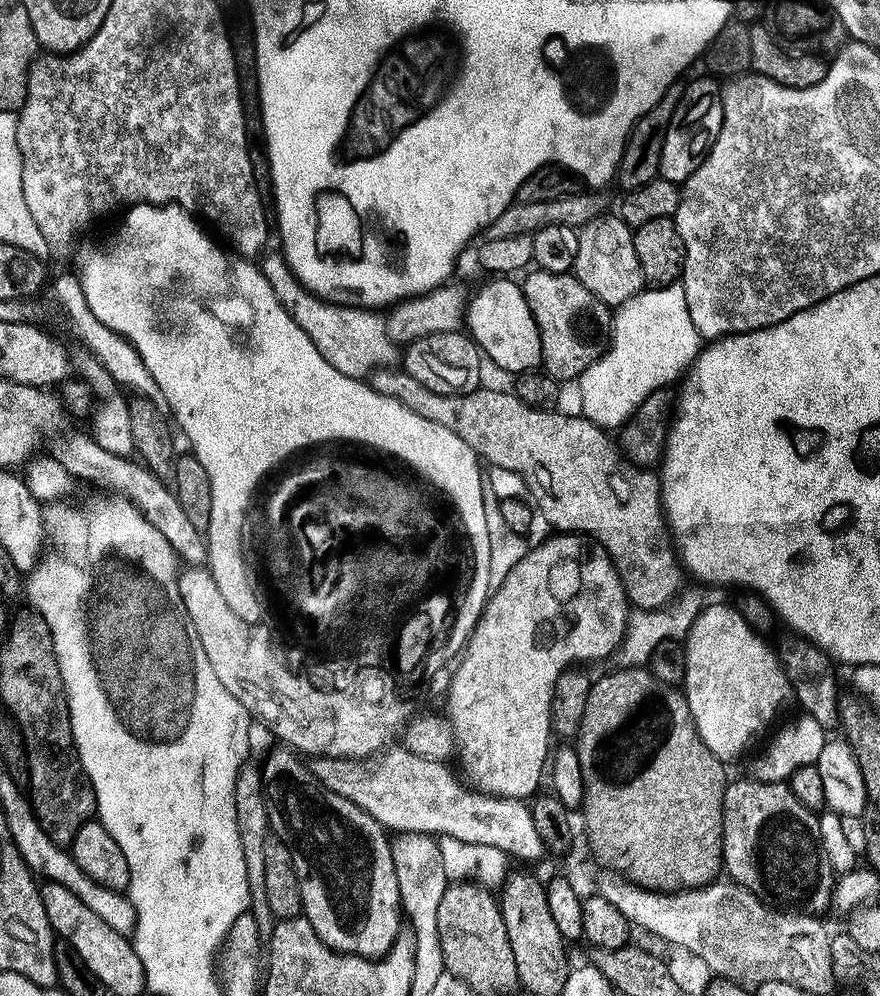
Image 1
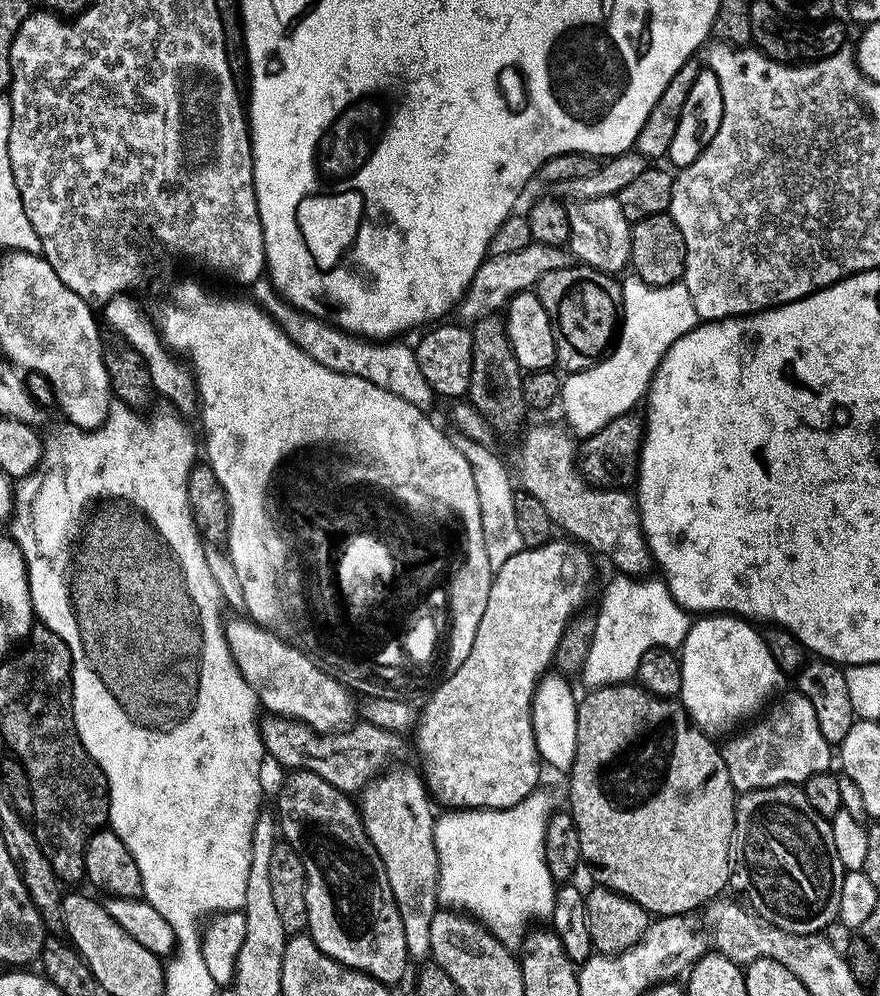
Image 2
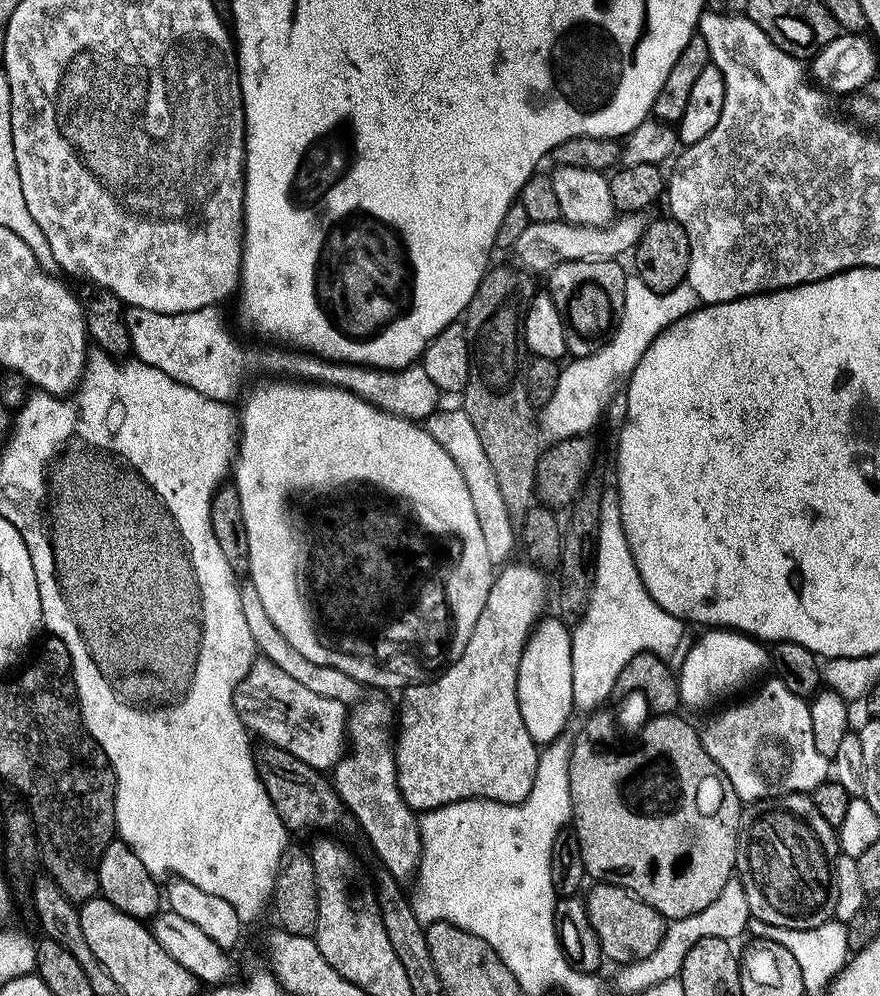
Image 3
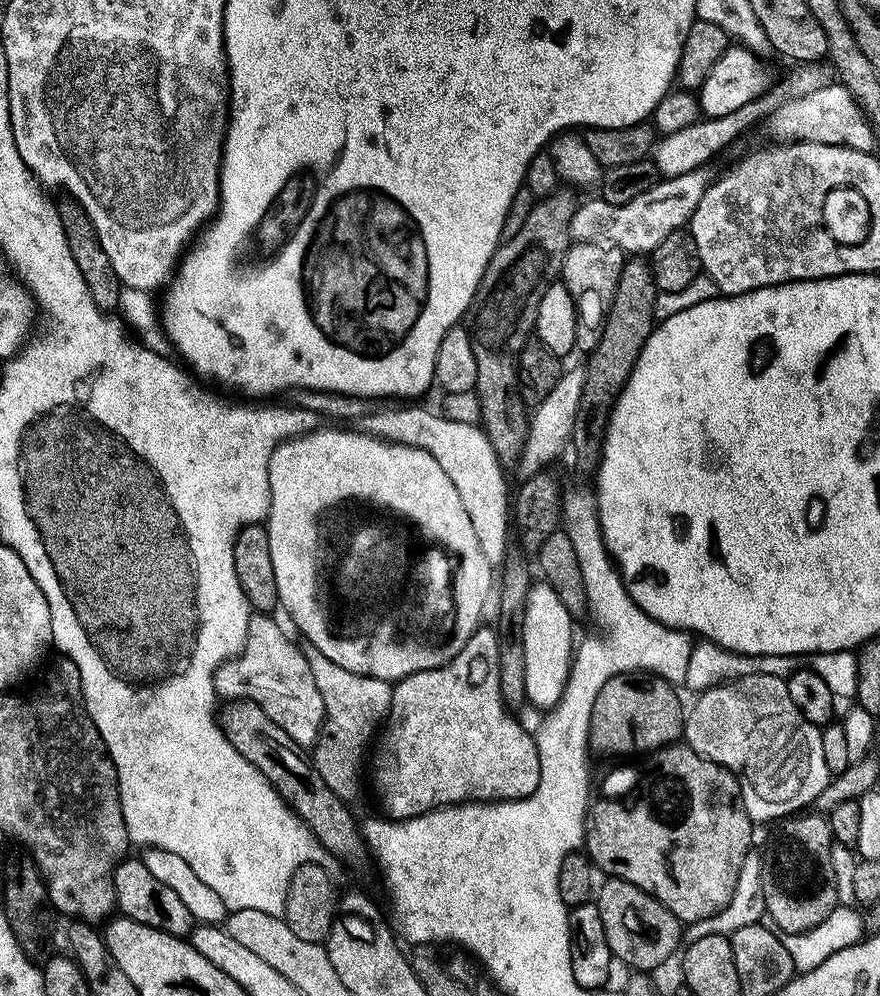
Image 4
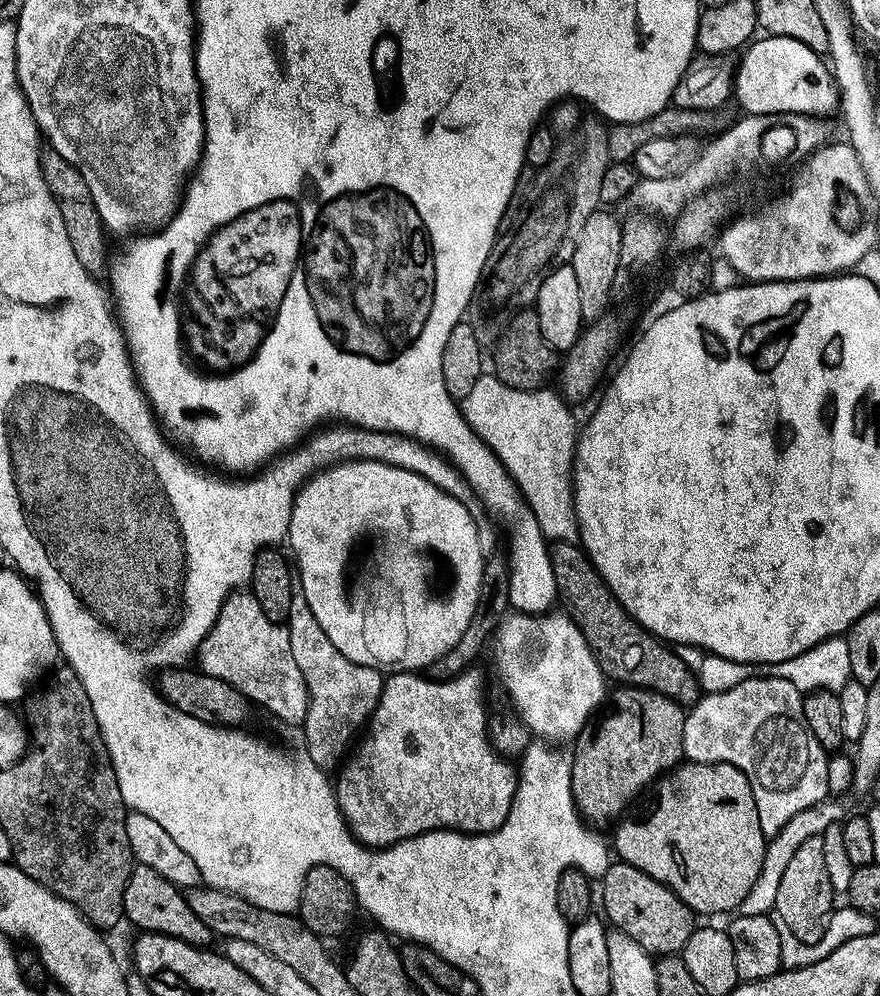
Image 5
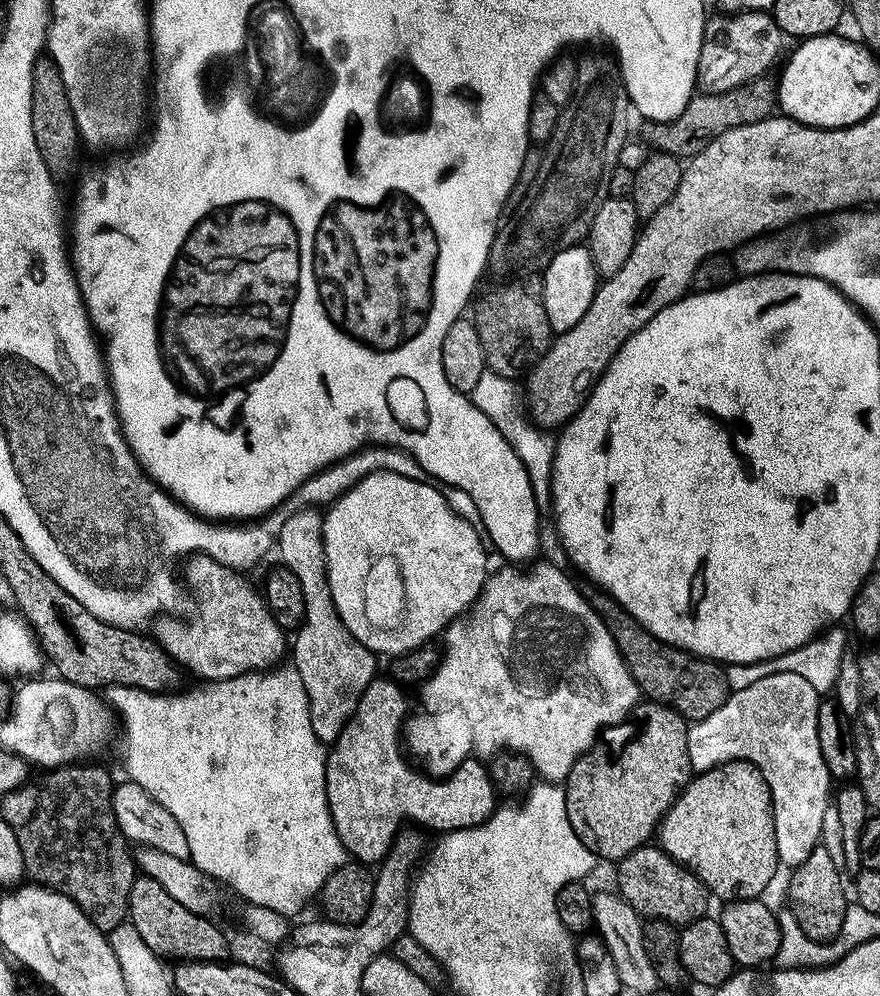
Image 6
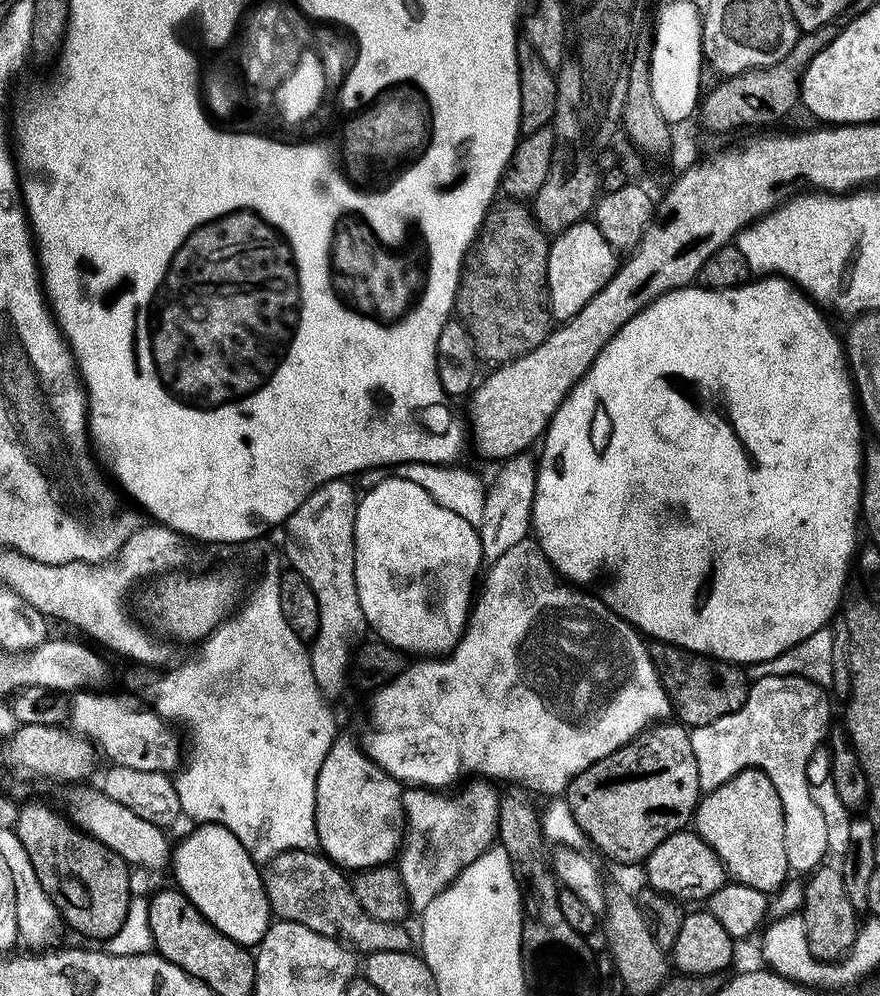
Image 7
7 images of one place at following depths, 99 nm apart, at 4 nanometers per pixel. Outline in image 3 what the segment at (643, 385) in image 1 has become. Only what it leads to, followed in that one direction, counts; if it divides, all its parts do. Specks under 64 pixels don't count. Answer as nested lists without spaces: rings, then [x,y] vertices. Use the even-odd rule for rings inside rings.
[[[629,275],[624,312],[620,315],[616,331],[612,333],[611,340],[592,356],[577,356],[561,367],[558,387],[550,397],[550,402],[546,402],[542,409],[543,431],[547,435],[549,432],[553,441],[569,440],[571,436],[591,433],[591,428],[602,420],[609,405],[613,403],[612,395],[615,394],[616,387],[619,384],[621,387],[632,375],[654,338],[658,338],[658,334],[662,334],[683,316],[695,312],[697,307],[696,295],[687,282],[669,292],[655,292],[646,286],[646,282],[642,282],[640,275]]]

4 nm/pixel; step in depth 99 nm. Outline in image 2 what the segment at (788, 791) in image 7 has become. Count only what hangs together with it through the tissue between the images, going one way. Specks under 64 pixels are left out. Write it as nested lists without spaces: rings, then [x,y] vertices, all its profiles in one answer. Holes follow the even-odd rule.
[[[789,690],[774,704],[752,722],[757,724],[749,723],[740,730],[745,732],[737,731],[729,735],[725,739],[729,740],[720,748],[726,770],[730,770],[730,782],[737,793],[752,792],[756,788],[773,788],[779,784],[800,786],[814,774],[829,771],[833,767],[833,745],[822,738],[822,730],[818,730],[818,718],[814,718],[814,706],[806,702],[803,694]]]

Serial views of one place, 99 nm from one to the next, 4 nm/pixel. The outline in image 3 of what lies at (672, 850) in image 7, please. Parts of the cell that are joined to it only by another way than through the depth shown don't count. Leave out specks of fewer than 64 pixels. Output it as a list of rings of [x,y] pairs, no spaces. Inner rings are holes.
[[[596,882],[587,889],[586,903],[590,926],[594,926],[594,934],[598,934],[600,945],[604,951],[605,961],[613,962],[616,966],[631,964],[653,954],[663,940],[666,921],[654,906],[642,902],[632,892],[620,888],[616,884]]]

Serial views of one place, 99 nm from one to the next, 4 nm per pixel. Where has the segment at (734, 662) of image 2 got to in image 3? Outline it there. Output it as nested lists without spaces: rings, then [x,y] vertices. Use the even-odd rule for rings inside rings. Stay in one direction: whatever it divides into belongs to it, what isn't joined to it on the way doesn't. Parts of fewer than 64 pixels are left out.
[[[708,630],[705,631],[708,632],[705,634],[704,637],[701,638],[700,641],[697,642],[696,645],[693,646],[692,649],[689,650],[688,653],[685,654],[684,656],[684,665],[681,666],[681,668],[678,668],[678,679],[680,682],[680,702],[681,705],[686,709],[688,708],[708,708],[711,706],[711,704],[716,704],[719,702],[719,700],[724,700],[727,701],[729,698],[727,696],[732,696],[735,694],[736,691],[739,690],[739,688],[744,688],[747,686],[748,683],[751,682],[752,679],[755,678],[756,675],[759,674],[760,671],[763,670],[764,664],[765,668],[766,665],[769,663],[770,656],[769,653],[766,651],[765,645],[761,643],[761,641],[751,637],[751,636],[746,636],[742,632],[738,632],[735,630]]]

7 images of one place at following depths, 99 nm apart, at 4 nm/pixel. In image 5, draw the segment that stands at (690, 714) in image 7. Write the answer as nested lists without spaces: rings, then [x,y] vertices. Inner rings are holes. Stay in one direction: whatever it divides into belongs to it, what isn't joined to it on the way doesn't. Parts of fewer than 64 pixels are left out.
[[[555,541],[549,552],[557,595],[570,608],[569,613],[582,629],[605,677],[618,684],[653,689],[679,701],[684,708],[696,704],[702,689],[693,667],[629,615],[597,574],[583,549],[573,541]]]

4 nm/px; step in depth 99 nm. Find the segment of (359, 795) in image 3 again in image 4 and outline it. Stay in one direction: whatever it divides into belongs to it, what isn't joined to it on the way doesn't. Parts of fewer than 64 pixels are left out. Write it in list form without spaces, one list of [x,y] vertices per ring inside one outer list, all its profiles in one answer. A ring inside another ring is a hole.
[[[308,646],[302,653],[314,678],[314,686],[318,686],[318,694],[322,694],[324,707],[320,737],[310,748],[312,765],[318,770],[318,778],[322,778],[340,800],[352,802],[360,792],[360,763],[363,760],[365,763],[366,753],[390,710],[392,684],[382,678],[342,670],[342,666],[330,662],[317,648]]]

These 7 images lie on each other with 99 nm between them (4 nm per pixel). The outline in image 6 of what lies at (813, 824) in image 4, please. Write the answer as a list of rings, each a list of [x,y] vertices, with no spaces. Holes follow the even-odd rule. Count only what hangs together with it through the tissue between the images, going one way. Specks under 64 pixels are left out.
[[[821,846],[806,858],[797,868],[791,869],[792,881],[788,884],[787,907],[791,908],[794,918],[798,918],[798,926],[811,940],[827,942],[842,930],[844,915],[848,909],[849,897],[844,897],[844,884],[840,881],[841,869],[836,868],[833,859]]]

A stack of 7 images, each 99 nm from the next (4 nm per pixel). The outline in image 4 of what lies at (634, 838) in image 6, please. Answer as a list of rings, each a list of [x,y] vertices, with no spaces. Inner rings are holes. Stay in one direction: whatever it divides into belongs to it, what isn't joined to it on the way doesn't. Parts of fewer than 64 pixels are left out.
[[[621,674],[610,678],[610,682],[606,682],[606,686],[602,686],[602,690],[598,690],[598,698],[594,698],[594,710],[590,710],[590,730],[588,731],[588,746],[593,753],[596,752],[600,756],[624,756],[620,758],[632,758],[635,752],[639,754],[647,754],[655,752],[657,748],[664,748],[667,744],[675,744],[684,735],[684,718],[686,715],[686,704],[680,701],[680,696],[673,685],[667,684],[660,676],[651,674]]]

